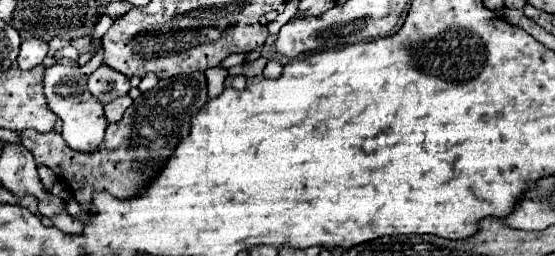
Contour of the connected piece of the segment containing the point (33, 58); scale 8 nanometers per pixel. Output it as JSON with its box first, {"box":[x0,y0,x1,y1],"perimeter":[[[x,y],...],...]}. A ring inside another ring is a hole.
{"box":[16,40,48,70],"perimeter":[[[26,40],[26,42],[22,42],[16,62],[18,62],[20,70],[30,70],[30,68],[42,64],[46,56],[48,56],[48,44],[44,40]]]}

